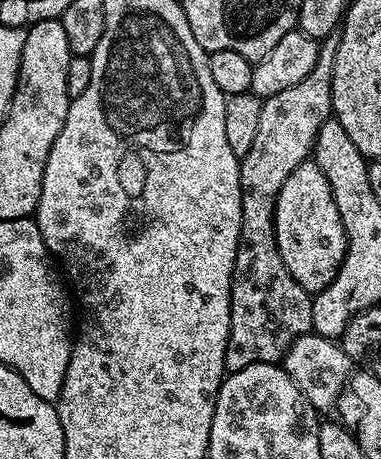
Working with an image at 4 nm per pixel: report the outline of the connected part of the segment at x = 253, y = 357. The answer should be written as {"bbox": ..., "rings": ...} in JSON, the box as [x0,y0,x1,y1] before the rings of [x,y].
{"bbox":[225,35,340,373],"rings":[[[340,35],[320,41],[314,69],[295,86],[288,86],[261,105],[255,143],[241,161],[241,229],[231,286],[231,326],[225,351],[226,373],[238,372],[252,364],[277,364],[300,336],[313,332],[313,296],[283,266],[275,238],[275,206],[283,182],[295,166],[310,159],[319,126],[330,119],[333,110],[333,75]]]}

